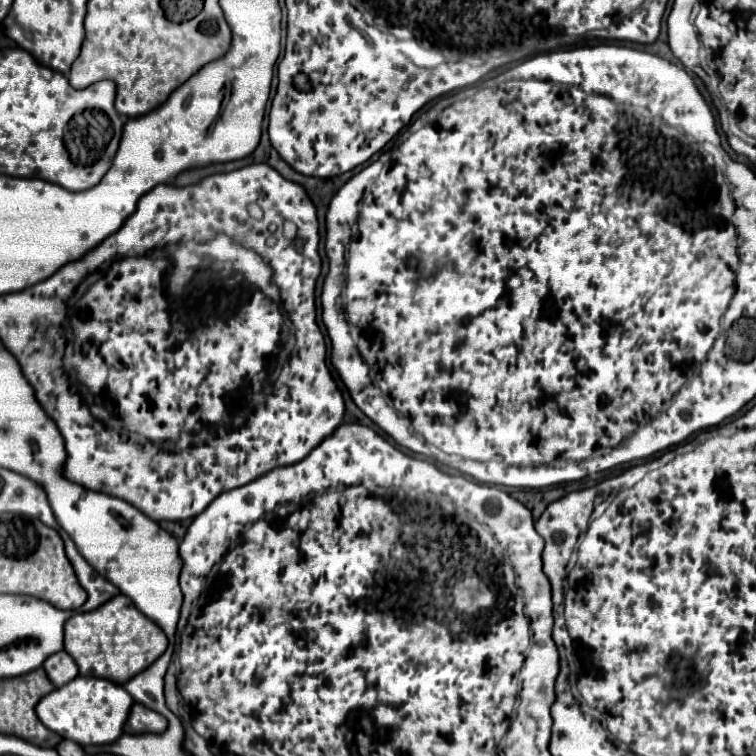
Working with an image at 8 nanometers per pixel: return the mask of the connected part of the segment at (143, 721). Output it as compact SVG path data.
M133 703L129 719L125 723L125 733L131 733L131 735L135 735L135 733L161 733L161 731L165 731L165 727L167 727L167 719L161 713L149 709L141 703Z

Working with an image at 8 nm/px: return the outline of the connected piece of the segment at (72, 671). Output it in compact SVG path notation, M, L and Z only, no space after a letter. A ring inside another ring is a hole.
M59 651L59 653L53 653L51 657L47 657L45 663L43 663L43 669L47 671L49 679L57 687L69 683L71 679L75 679L79 675L77 665L75 665L75 661L71 659L71 655L67 651Z

